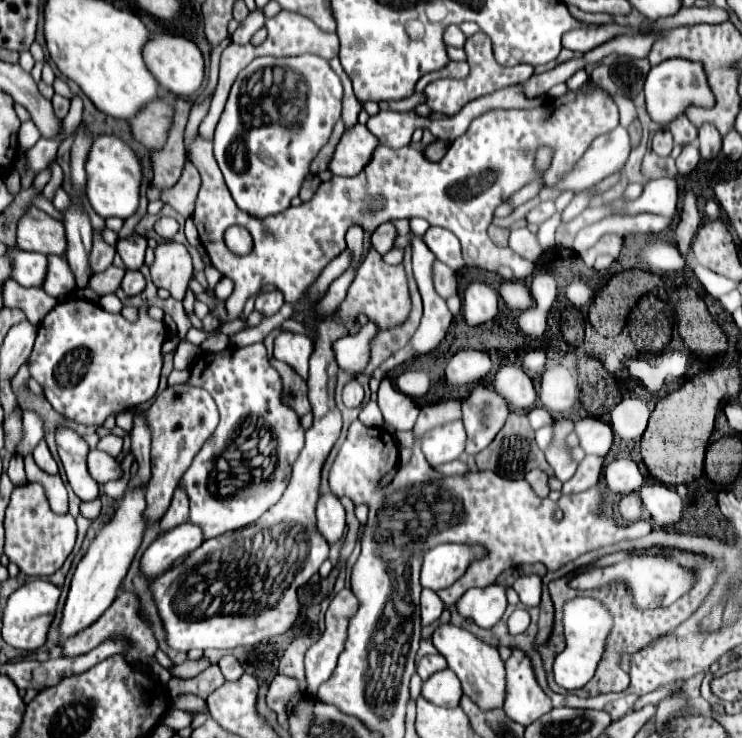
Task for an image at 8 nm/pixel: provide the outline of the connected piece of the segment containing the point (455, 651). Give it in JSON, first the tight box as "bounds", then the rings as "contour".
{"bounds":[431,623,507,711],"contour":[[[441,623],[433,631],[431,639],[433,639],[433,645],[437,647],[437,651],[447,659],[449,669],[459,677],[459,681],[463,685],[463,693],[467,697],[471,697],[471,701],[475,701],[479,705],[479,709],[491,711],[491,709],[503,707],[503,697],[507,695],[507,691],[505,691],[507,685],[505,685],[503,659],[501,659],[497,647],[479,641],[469,631],[459,629],[451,623]]]}

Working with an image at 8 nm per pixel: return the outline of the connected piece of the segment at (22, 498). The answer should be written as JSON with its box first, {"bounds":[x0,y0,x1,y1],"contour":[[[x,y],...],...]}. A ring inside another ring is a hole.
{"bounds":[5,483,77,577],"contour":[[[27,483],[25,487],[17,487],[11,493],[11,503],[5,515],[5,555],[11,563],[15,563],[21,573],[49,577],[69,557],[77,539],[75,519],[67,515],[55,515],[49,509],[45,491],[41,485]]]}

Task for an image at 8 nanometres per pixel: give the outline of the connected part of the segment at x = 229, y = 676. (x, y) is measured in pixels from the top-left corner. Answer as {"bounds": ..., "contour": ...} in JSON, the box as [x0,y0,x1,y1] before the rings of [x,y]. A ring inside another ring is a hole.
{"bounds":[219,655,244,681],"contour":[[[225,655],[219,661],[219,665],[221,665],[221,671],[223,671],[223,675],[227,681],[236,681],[244,673],[241,663],[235,657],[231,657],[231,655]]]}

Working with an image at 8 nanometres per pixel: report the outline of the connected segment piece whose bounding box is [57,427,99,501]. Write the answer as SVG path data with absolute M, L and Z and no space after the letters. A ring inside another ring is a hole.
M59 427L57 429L57 449L59 449L59 457L63 461L73 493L81 501L95 499L99 495L99 483L95 483L87 471L89 445L75 431L67 427Z

